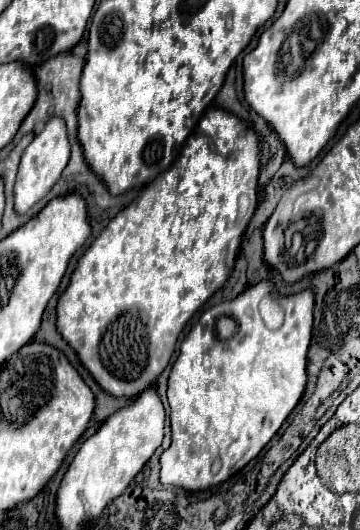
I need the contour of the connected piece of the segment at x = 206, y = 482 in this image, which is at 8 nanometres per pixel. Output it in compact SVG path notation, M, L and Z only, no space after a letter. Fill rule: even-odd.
M260 281L236 299L222 301L204 311L198 323L184 337L180 355L172 365L168 379L172 443L160 455L160 481L164 485L176 485L186 491L202 491L222 483L230 475L230 469L232 475L238 473L264 449L300 401L306 387L306 355L312 337L314 293L306 289L302 293L282 297L280 305L284 309L284 323L276 331L264 325L258 311L258 303L272 293L272 283ZM200 323L208 331L200 331Z

